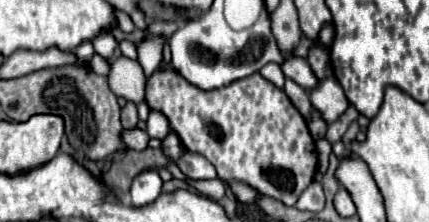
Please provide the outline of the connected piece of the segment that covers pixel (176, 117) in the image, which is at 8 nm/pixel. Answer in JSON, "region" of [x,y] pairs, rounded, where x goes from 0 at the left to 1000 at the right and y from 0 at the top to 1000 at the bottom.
{"region":[[[366,315],[343,369],[338,450],[394,532],[422,649],[441,685],[478,703],[524,820],[576,820],[608,874],[688,928],[697,874],[730,811],[739,685],[716,550],[669,423],[608,333],[585,333],[534,387],[478,414],[445,387],[408,315]]]}

